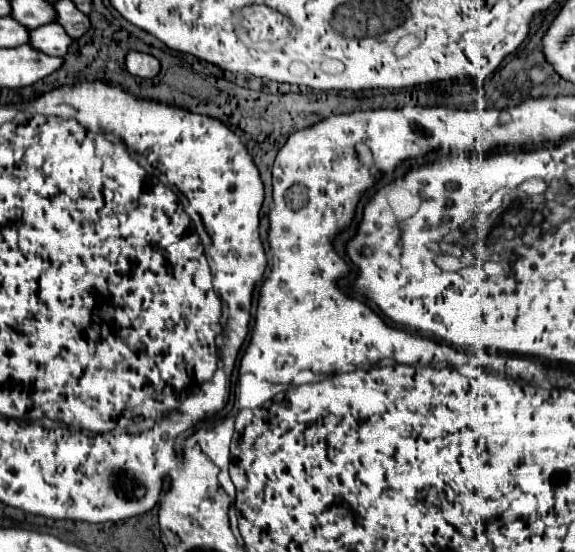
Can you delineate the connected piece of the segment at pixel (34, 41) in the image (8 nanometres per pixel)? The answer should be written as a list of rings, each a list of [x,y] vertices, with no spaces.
[[[48,23],[44,27],[38,27],[30,33],[28,45],[44,55],[64,57],[68,51],[68,45],[72,43],[72,37],[64,33],[64,29],[58,23]]]

